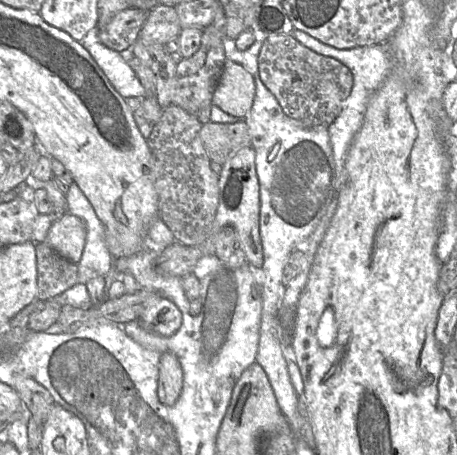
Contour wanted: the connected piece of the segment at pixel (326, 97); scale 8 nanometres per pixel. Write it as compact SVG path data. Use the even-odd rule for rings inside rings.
M292 34L267 37L258 56L262 83L275 96L284 113L307 129L328 128L350 95L353 76L338 60L320 55L301 44Z

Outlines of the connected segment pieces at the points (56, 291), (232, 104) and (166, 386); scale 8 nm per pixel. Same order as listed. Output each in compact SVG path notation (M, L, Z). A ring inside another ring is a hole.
M45 242L36 243L39 300L52 299L78 283L78 265L59 255Z
M226 59L213 93L212 105L231 116L244 119L253 105L255 90L252 74L240 64Z
M165 352L160 357L158 398L164 405L173 406L183 389L183 370L177 356Z

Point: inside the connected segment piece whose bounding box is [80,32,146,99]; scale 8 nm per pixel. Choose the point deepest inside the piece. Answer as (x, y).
(115, 66)

